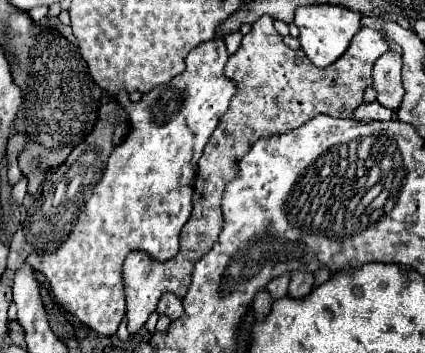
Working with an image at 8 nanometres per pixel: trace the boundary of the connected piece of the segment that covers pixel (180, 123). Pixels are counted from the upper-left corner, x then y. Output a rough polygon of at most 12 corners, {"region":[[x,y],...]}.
{"region":[[222,37],[132,103],[70,237],[30,255],[56,301],[118,329],[130,251],[178,253],[236,83]]}

